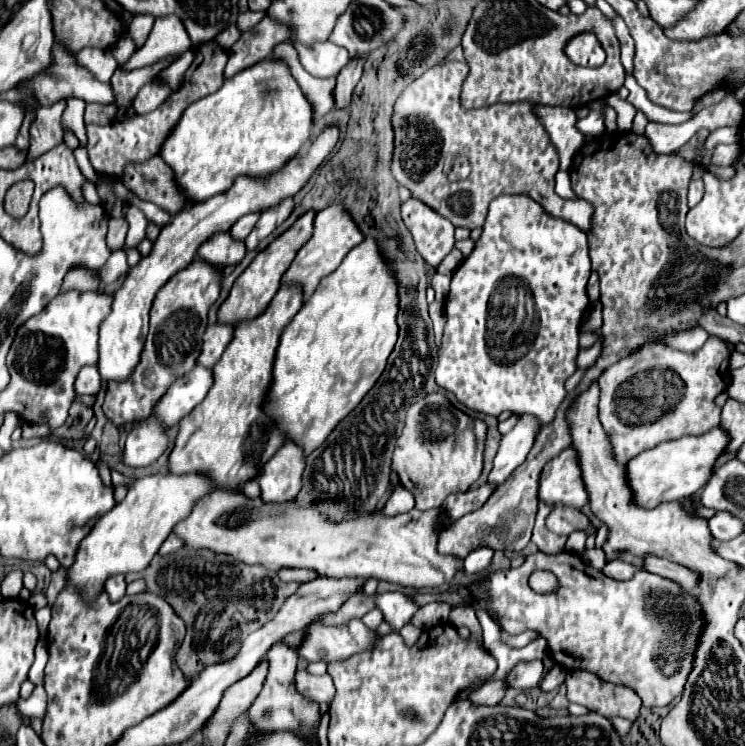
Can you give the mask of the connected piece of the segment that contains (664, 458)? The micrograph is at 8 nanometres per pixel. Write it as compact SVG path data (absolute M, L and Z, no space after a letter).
M717 427L713 429L713 433L705 433L701 437L687 435L681 439L665 441L633 457L625 465L627 485L633 493L633 503L643 509L653 509L655 505L661 505L665 501L679 501L697 493L709 481L715 459L725 451L727 439L729 437L725 435L725 431Z

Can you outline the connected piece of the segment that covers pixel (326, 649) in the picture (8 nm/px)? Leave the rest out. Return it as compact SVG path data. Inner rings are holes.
M351 621L349 625L313 625L301 643L299 655L307 661L345 661L353 653L373 649L379 635L365 627L361 621Z

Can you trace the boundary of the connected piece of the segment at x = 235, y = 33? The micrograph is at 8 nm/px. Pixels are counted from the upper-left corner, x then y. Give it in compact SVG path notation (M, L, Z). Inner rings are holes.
M231 24L215 37L215 41L217 41L223 49L230 49L232 45L239 40L240 36L241 32L236 24Z

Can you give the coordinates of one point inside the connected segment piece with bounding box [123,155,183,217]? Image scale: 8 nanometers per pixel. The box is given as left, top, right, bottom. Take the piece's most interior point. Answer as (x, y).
(152, 180)

